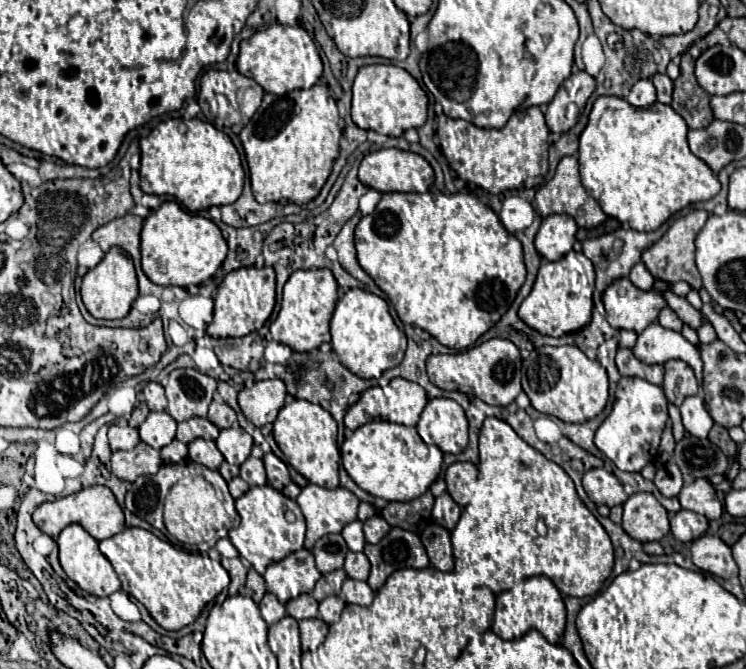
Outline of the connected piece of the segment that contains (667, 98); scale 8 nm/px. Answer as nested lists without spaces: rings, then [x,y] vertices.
[[[656,73],[652,77],[652,83],[654,83],[656,91],[658,91],[658,101],[660,103],[670,103],[672,101],[672,79],[668,75]]]

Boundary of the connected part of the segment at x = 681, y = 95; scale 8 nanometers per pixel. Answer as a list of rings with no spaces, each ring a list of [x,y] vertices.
[[[692,45],[680,63],[680,77],[674,81],[674,101],[672,109],[686,121],[690,129],[704,129],[712,123],[714,115],[710,113],[710,95],[696,83],[694,61],[698,59],[700,49]]]

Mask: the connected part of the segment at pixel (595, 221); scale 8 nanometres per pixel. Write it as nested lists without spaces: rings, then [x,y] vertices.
[[[574,155],[570,157],[564,157],[560,159],[558,163],[558,169],[556,169],[556,175],[546,181],[538,191],[536,191],[536,209],[542,217],[550,217],[554,213],[566,213],[570,217],[576,219],[578,227],[584,227],[584,229],[592,229],[592,227],[598,227],[606,215],[602,213],[600,205],[586,193],[586,189],[580,185],[580,175],[578,175],[578,159]]]

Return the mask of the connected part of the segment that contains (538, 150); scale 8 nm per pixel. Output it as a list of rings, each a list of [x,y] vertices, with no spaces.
[[[540,107],[518,109],[502,129],[480,129],[464,119],[438,119],[440,151],[456,175],[476,183],[492,195],[512,189],[530,189],[544,183],[548,173],[548,127]]]

